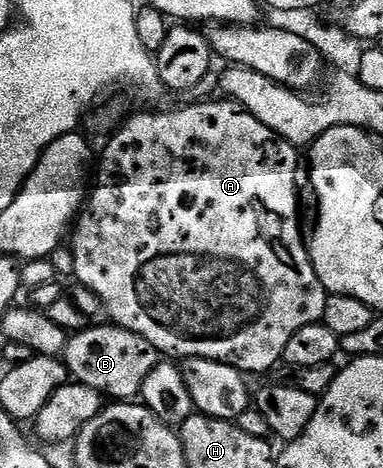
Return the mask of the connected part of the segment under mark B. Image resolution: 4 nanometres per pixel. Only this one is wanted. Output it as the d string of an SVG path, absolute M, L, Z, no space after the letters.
M114 325L74 332L68 338L61 358L74 382L99 392L111 401L134 400L143 390L145 377L149 377L151 370L161 361L159 350L149 345L145 337Z

